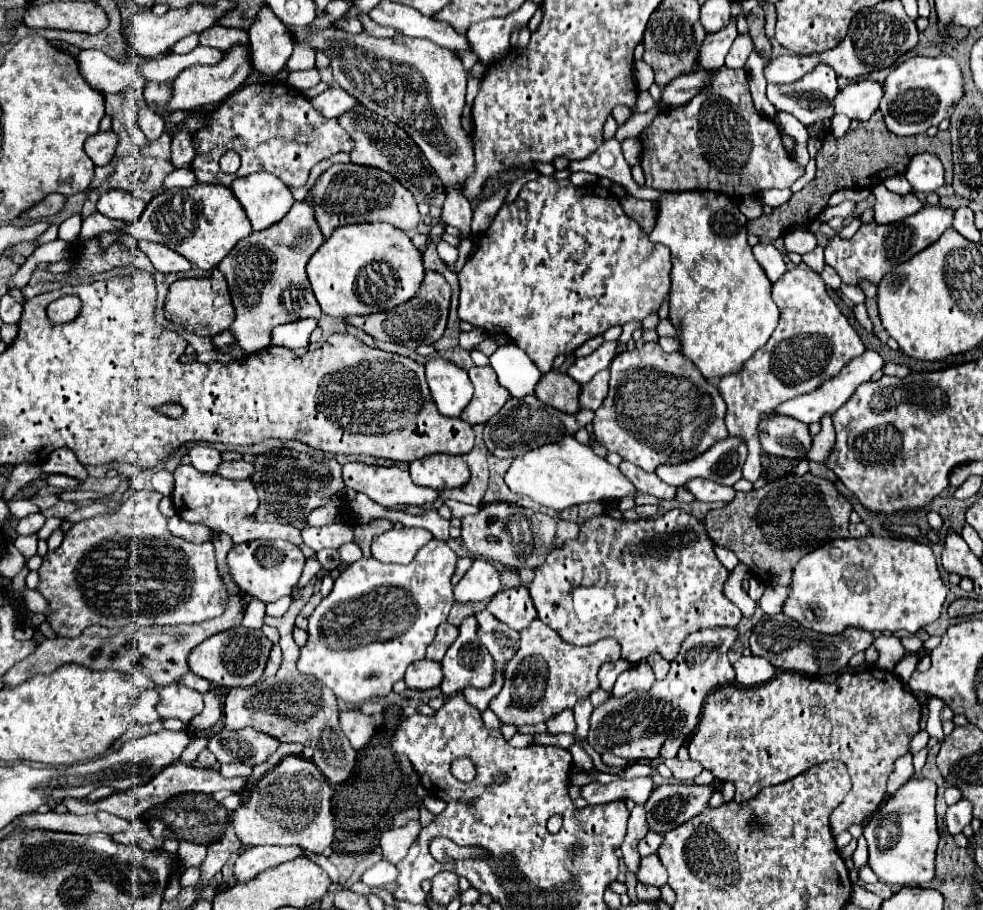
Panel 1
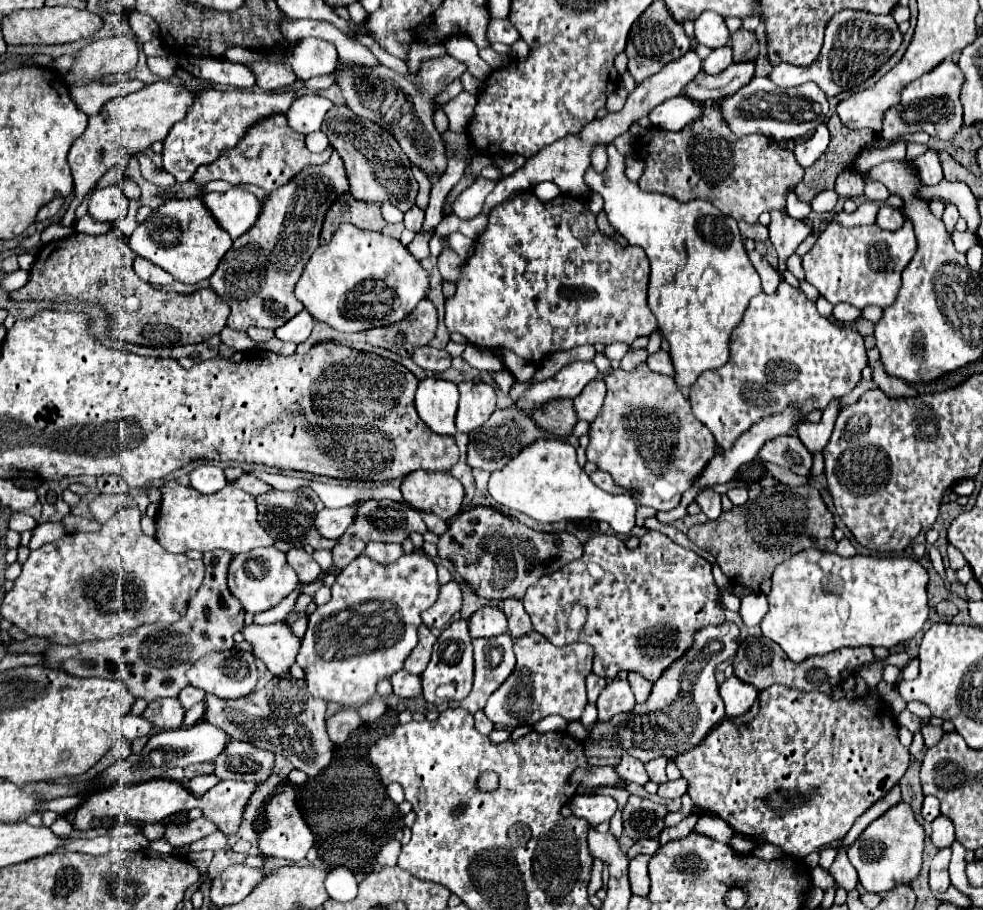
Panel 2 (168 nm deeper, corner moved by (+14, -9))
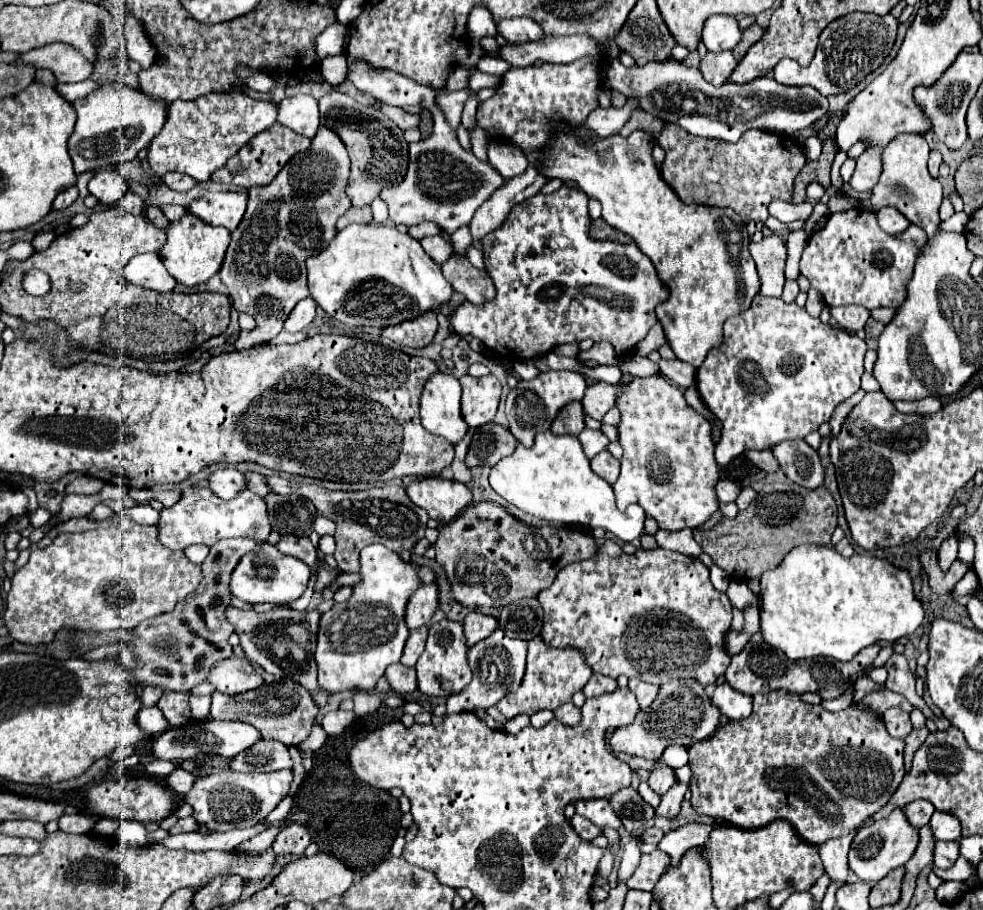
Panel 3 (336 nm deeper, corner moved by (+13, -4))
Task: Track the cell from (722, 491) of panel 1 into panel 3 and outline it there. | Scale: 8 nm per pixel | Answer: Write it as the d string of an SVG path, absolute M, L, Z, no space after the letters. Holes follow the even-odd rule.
M720 480L720 482L716 484L716 498L718 498L720 504L724 504L724 502L734 502L736 496L738 496L738 490L740 490L740 486L738 486L736 482Z

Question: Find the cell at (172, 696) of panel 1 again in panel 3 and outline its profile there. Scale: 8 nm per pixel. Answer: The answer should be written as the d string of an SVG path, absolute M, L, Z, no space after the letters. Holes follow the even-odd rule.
M166 692L156 706L162 710L170 726L184 726L192 720L186 692Z

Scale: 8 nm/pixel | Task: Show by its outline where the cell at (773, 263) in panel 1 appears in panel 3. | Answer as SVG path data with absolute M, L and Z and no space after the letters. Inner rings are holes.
M768 236L758 244L750 244L750 254L758 266L760 274L760 294L780 296L784 286L784 264L786 264L786 244L778 236Z

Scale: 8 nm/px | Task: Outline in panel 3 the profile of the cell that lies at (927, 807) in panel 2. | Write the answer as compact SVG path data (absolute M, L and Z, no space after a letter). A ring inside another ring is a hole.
M916 800L916 802L910 802L904 806L904 812L906 812L906 818L910 820L912 826L916 828L922 828L930 822L930 816L934 814L934 804L932 802L926 802L926 800Z

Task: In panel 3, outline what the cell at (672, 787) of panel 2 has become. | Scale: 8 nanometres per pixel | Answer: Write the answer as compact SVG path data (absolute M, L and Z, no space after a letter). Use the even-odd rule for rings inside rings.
M676 782L660 800L660 806L656 808L658 816L668 816L674 818L680 812L680 802L684 798L684 792L688 790L688 784L684 782Z

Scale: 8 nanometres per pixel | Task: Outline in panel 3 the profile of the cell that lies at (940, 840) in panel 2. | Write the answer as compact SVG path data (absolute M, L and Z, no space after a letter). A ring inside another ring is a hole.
M936 810L932 814L930 828L936 840L958 840L960 838L960 822L952 814Z

